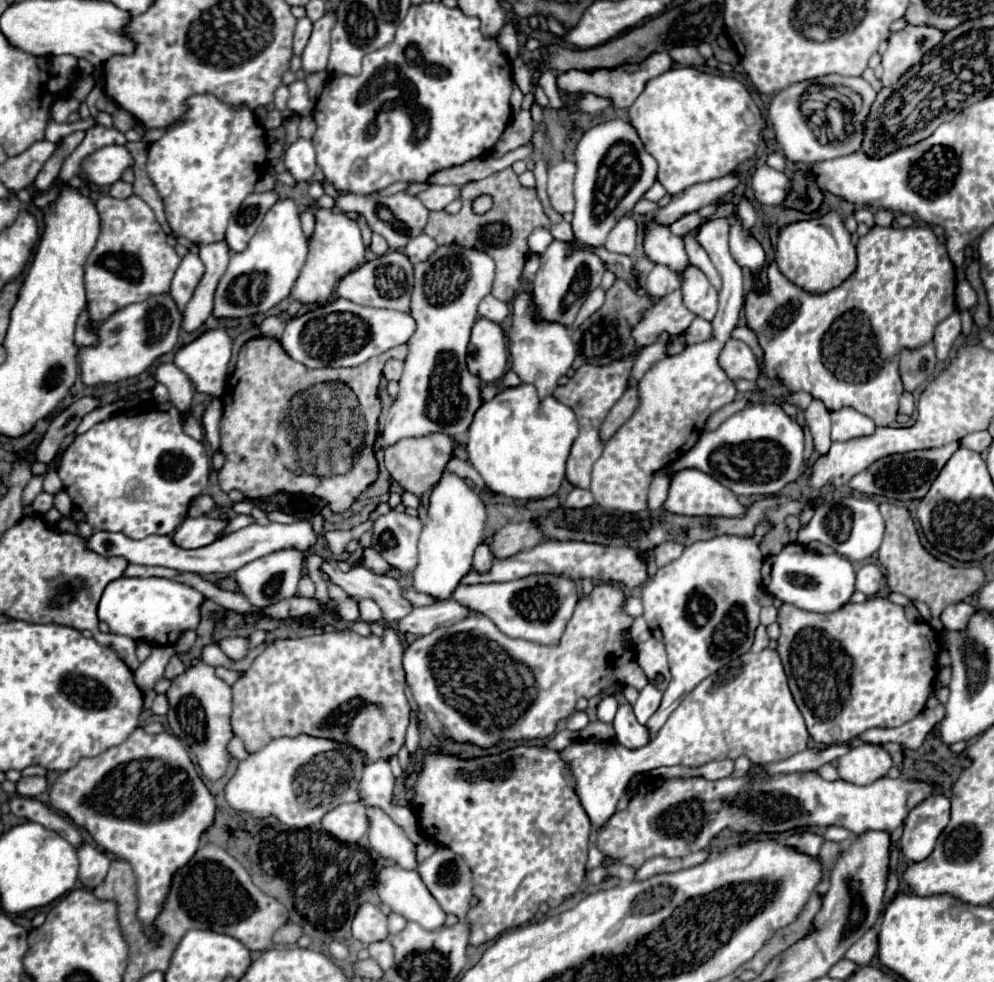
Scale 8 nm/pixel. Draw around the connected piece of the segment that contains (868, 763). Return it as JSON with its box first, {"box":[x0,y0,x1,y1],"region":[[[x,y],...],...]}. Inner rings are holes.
{"box":[837,744,891,784],"region":[[[859,744],[837,760],[841,780],[851,784],[871,784],[883,778],[891,766],[891,756],[875,744]]]}

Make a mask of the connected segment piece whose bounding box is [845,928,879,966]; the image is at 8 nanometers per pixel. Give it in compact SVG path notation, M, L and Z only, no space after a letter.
M869 930L865 932L865 936L861 936L861 940L857 940L857 944L853 944L849 948L849 952L845 954L847 960L853 960L859 966L865 966L871 962L871 958L877 954L877 930Z

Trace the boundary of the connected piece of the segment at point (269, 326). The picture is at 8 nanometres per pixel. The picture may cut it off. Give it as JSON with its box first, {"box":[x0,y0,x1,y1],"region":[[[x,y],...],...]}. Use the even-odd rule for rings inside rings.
{"box":[261,316,285,340],"region":[[[271,316],[271,318],[265,318],[265,320],[263,320],[263,324],[261,324],[261,334],[279,340],[283,328],[285,328],[283,320],[281,320],[279,316]]]}

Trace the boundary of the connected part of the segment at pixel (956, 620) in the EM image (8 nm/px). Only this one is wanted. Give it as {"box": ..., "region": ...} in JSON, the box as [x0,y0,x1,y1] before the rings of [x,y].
{"box":[941,602,978,630],"region":[[[957,602],[957,604],[949,604],[943,614],[941,614],[941,622],[945,624],[947,630],[961,630],[967,624],[967,618],[971,616],[971,612],[976,612],[978,608],[967,602]]]}

